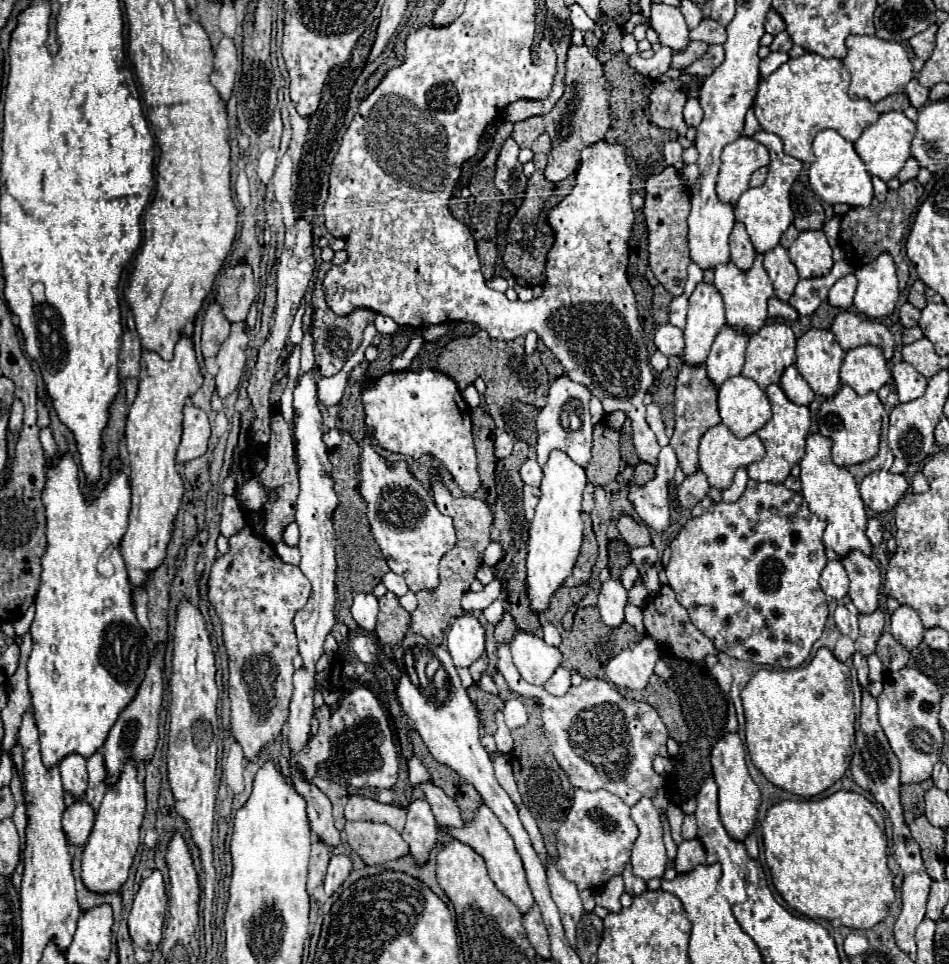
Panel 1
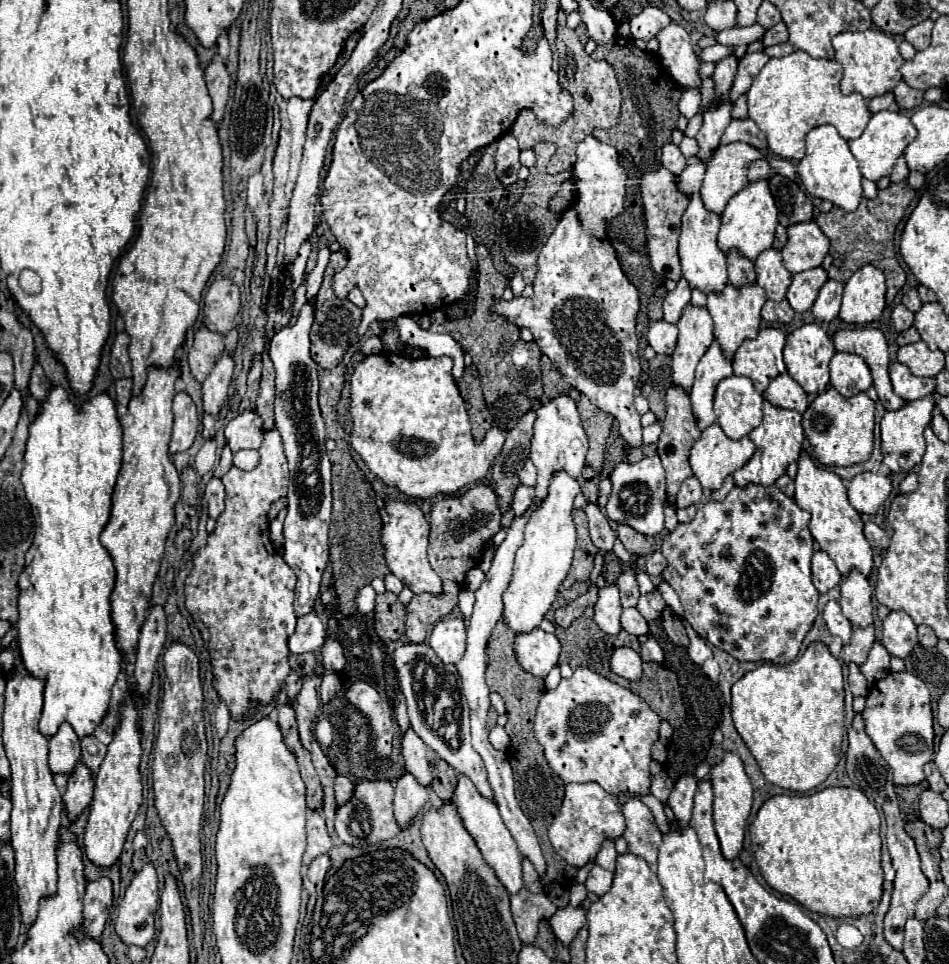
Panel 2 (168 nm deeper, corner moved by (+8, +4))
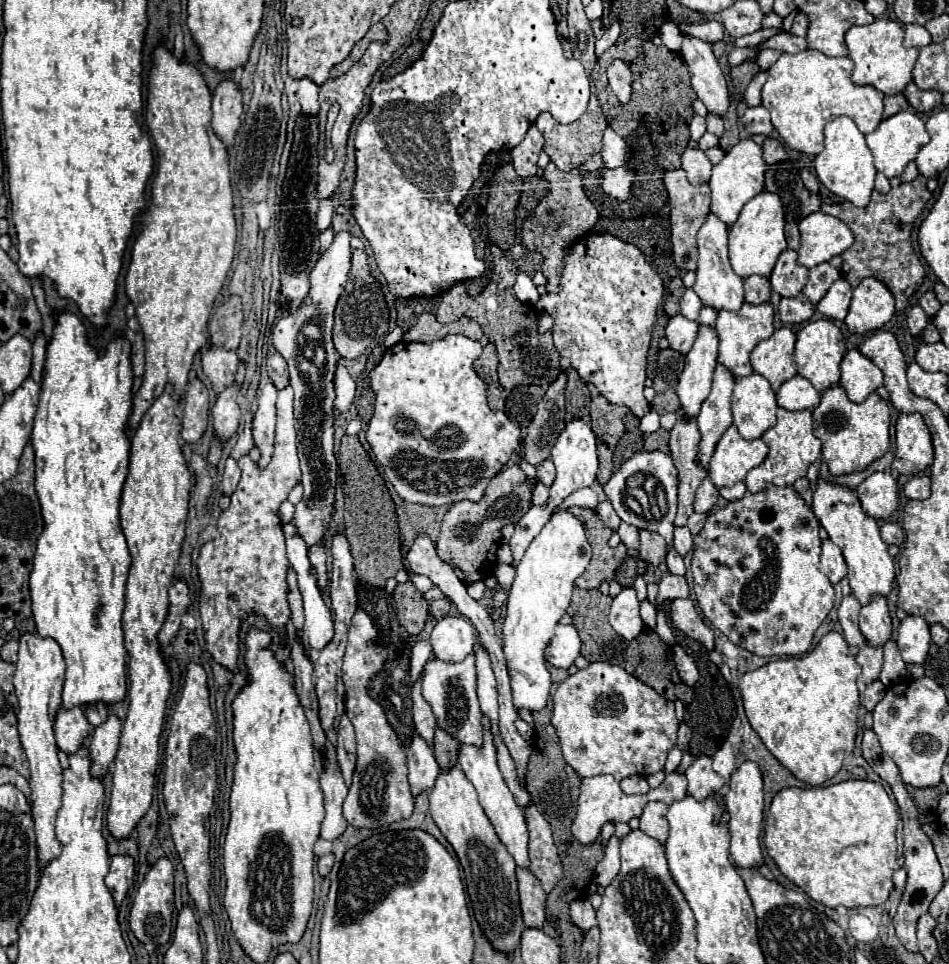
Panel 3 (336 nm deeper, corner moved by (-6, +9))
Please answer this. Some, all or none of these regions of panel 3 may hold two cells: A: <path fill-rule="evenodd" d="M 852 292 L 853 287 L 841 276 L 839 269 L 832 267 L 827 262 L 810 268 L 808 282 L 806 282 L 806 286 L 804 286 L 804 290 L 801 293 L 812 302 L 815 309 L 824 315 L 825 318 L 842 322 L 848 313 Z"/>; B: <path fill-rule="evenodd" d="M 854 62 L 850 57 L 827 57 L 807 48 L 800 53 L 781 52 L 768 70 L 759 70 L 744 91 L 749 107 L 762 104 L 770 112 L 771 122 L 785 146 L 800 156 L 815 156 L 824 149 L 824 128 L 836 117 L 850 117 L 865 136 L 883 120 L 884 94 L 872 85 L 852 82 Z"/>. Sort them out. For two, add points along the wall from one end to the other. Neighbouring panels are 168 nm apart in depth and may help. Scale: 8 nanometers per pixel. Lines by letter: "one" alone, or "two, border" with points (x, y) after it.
A: two, border (840, 275), (829, 286), (816, 305)
B: two, border (767, 70), (767, 78), (760, 90), (761, 103)

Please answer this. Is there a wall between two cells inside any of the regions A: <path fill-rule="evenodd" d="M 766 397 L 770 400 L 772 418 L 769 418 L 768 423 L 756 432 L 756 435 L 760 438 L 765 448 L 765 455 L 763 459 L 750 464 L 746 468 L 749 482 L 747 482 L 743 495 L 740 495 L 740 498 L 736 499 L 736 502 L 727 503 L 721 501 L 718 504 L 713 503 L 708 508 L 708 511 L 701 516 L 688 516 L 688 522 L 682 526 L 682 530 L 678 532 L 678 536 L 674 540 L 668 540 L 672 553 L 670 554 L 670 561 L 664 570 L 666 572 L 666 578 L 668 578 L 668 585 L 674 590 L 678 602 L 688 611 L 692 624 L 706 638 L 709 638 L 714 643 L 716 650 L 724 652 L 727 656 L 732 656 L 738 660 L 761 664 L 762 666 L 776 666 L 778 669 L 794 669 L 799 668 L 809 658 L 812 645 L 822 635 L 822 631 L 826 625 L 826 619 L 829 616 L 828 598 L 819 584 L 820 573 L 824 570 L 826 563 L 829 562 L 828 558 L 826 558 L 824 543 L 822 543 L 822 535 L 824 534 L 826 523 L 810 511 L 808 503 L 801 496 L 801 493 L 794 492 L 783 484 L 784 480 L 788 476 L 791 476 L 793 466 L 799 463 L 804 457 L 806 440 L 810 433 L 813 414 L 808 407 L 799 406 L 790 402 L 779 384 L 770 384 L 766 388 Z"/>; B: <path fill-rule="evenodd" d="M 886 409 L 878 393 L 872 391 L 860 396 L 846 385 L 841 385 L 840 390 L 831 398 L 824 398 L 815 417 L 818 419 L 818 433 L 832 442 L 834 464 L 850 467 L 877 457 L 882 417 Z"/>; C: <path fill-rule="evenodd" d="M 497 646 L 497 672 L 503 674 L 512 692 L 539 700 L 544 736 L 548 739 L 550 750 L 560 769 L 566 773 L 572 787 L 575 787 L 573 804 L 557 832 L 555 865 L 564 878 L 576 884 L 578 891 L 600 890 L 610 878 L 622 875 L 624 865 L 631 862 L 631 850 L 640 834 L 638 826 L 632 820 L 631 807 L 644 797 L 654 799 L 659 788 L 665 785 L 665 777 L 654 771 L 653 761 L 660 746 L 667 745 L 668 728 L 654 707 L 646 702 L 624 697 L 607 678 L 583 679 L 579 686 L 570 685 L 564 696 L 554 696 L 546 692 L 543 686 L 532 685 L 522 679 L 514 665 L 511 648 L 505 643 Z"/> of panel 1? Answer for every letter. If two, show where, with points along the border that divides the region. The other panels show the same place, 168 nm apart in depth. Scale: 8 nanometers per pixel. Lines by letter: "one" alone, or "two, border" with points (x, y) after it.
A: two, border (749, 479), (766, 482), (782, 483)
B: one
C: two, border (575, 789), (577, 787), (589, 790), (607, 789), (631, 806)

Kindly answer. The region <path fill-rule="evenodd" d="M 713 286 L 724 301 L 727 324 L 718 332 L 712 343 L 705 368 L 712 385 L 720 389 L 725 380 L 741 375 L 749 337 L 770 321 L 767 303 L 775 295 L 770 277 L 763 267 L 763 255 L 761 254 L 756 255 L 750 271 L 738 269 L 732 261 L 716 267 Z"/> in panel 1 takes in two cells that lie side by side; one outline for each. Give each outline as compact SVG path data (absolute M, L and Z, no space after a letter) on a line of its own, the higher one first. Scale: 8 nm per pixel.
M756 255L750 271L738 269L732 261L716 267L713 286L724 301L726 323L734 330L750 337L770 321L767 303L775 295L770 277L763 267L763 255Z
M728 323L718 332L705 363L708 379L716 389L728 378L741 375L748 340L747 334L734 330Z

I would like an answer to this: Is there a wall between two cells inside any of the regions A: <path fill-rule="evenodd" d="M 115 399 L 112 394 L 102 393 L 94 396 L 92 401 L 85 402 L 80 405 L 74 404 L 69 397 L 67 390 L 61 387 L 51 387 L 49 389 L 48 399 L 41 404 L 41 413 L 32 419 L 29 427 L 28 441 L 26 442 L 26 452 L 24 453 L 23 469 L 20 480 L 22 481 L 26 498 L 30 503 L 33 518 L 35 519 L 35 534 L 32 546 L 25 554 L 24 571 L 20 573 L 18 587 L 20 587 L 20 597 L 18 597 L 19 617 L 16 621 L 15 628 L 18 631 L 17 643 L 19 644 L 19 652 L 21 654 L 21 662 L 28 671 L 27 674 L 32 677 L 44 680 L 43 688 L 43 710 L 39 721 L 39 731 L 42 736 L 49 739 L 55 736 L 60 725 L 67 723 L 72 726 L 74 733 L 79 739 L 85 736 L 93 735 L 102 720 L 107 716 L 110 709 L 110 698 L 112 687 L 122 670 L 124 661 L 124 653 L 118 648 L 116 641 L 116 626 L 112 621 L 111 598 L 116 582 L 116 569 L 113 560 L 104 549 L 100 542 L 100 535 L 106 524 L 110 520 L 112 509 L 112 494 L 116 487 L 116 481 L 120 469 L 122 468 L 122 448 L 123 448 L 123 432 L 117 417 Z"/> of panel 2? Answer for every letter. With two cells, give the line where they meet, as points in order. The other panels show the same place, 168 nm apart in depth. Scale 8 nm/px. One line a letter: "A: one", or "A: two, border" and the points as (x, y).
A: one

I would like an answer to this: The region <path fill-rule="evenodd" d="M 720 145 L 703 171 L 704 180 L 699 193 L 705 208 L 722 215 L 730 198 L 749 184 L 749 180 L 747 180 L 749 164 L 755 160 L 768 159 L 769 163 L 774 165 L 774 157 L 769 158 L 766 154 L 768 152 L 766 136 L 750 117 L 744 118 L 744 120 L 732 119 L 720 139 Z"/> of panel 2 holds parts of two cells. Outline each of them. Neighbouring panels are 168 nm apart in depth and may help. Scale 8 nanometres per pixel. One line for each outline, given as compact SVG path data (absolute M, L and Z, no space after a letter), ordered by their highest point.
M750 117L744 118L744 120L732 119L720 139L720 145L731 144L731 142L746 142L757 150L768 152L768 143L764 132Z
M731 142L731 144L721 145L717 148L702 174L704 180L699 193L705 208L722 215L722 211L730 198L749 184L749 180L747 180L749 164L761 159L768 159L769 163L774 165L774 157L769 158L766 152L757 150L746 142Z

